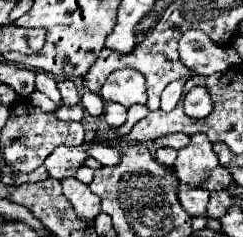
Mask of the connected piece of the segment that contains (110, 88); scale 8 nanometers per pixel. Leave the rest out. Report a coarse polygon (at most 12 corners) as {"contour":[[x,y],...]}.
{"contour":[[113,72],[101,88],[105,102],[145,105],[143,74]]}

